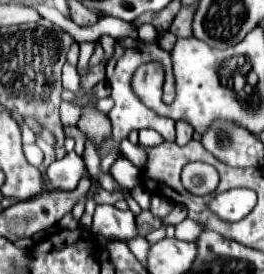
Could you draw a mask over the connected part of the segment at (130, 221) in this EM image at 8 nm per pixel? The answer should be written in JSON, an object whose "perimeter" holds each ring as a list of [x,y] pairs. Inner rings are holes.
{"perimeter":[[[96,205],[94,233],[106,235],[106,237],[118,237],[120,241],[136,237],[138,231],[134,223],[134,213],[120,211],[114,205]]]}

